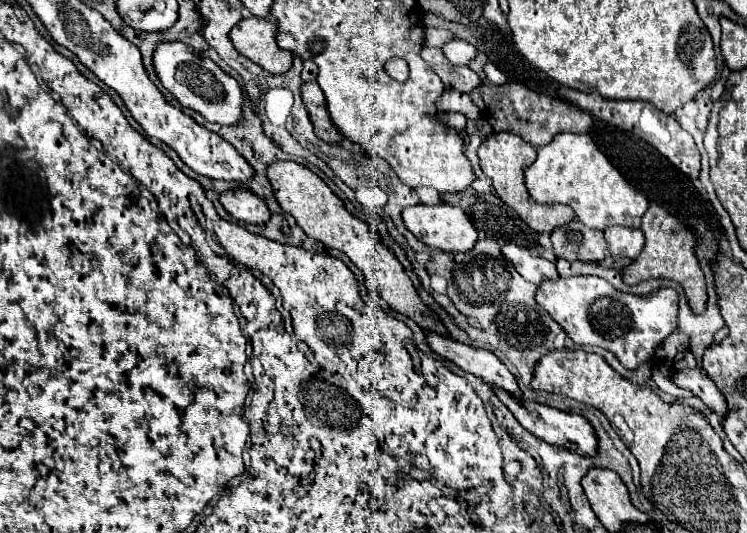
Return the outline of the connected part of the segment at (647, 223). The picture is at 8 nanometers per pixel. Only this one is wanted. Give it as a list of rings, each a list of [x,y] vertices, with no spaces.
[[[652,204],[648,208],[648,212],[644,214],[640,230],[646,236],[646,244],[644,244],[640,256],[624,270],[624,282],[628,286],[632,286],[632,284],[638,284],[638,282],[648,280],[648,278],[676,280],[676,282],[680,282],[684,286],[694,314],[704,312],[704,308],[708,306],[708,294],[706,294],[704,272],[702,272],[702,268],[698,264],[698,258],[696,258],[698,238],[686,226],[682,226],[678,222],[678,218],[674,218],[672,214],[668,214],[666,210],[662,210],[656,204]]]

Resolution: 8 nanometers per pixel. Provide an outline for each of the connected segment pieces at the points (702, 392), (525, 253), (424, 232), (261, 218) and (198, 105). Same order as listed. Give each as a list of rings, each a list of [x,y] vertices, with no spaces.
[[[698,368],[678,370],[674,374],[674,382],[680,388],[690,390],[694,396],[698,396],[722,420],[724,420],[724,416],[728,416],[728,404],[724,400],[724,394],[720,392],[720,388],[716,388],[716,384],[712,384],[712,380],[708,380],[708,376],[704,376],[702,370],[698,370]]]
[[[504,244],[502,252],[516,266],[518,274],[524,276],[524,280],[532,282],[534,286],[540,286],[544,280],[558,280],[560,278],[560,274],[556,272],[556,266],[550,260],[534,256],[526,248],[520,248],[516,244]]]
[[[416,204],[416,206],[408,206],[402,210],[402,220],[406,224],[406,228],[426,246],[436,248],[436,250],[444,250],[444,252],[470,252],[476,244],[476,230],[472,226],[472,222],[468,220],[468,216],[464,216],[464,212],[460,208],[448,206],[448,204],[440,204],[440,206],[426,206],[426,204]]]
[[[236,190],[236,192],[226,192],[220,196],[220,202],[224,210],[234,216],[236,220],[248,222],[248,224],[266,224],[270,220],[270,210],[262,198],[248,190]]]
[[[166,42],[158,44],[154,50],[154,68],[158,78],[162,80],[164,88],[168,88],[176,100],[202,114],[208,122],[216,122],[220,126],[232,126],[240,124],[242,118],[242,104],[244,94],[240,84],[220,70],[208,56],[194,54],[194,50],[184,42]]]

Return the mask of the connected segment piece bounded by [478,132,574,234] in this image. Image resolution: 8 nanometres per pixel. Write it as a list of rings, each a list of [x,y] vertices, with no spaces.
[[[498,132],[492,134],[490,138],[486,138],[478,150],[478,158],[480,158],[480,168],[482,172],[492,178],[492,186],[496,190],[496,194],[510,206],[514,208],[520,218],[536,232],[546,232],[550,234],[556,226],[562,226],[566,222],[570,222],[574,218],[574,210],[570,206],[564,204],[540,204],[534,202],[532,196],[528,196],[526,184],[524,184],[524,170],[536,160],[536,146],[528,144],[522,136],[516,134],[508,134],[508,132]]]

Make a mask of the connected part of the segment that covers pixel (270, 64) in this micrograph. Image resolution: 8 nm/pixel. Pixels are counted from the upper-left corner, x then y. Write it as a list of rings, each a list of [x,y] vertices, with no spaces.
[[[256,16],[244,18],[230,30],[230,40],[242,56],[250,58],[270,74],[280,76],[292,68],[294,56],[276,44],[276,22],[272,20],[260,20]]]

